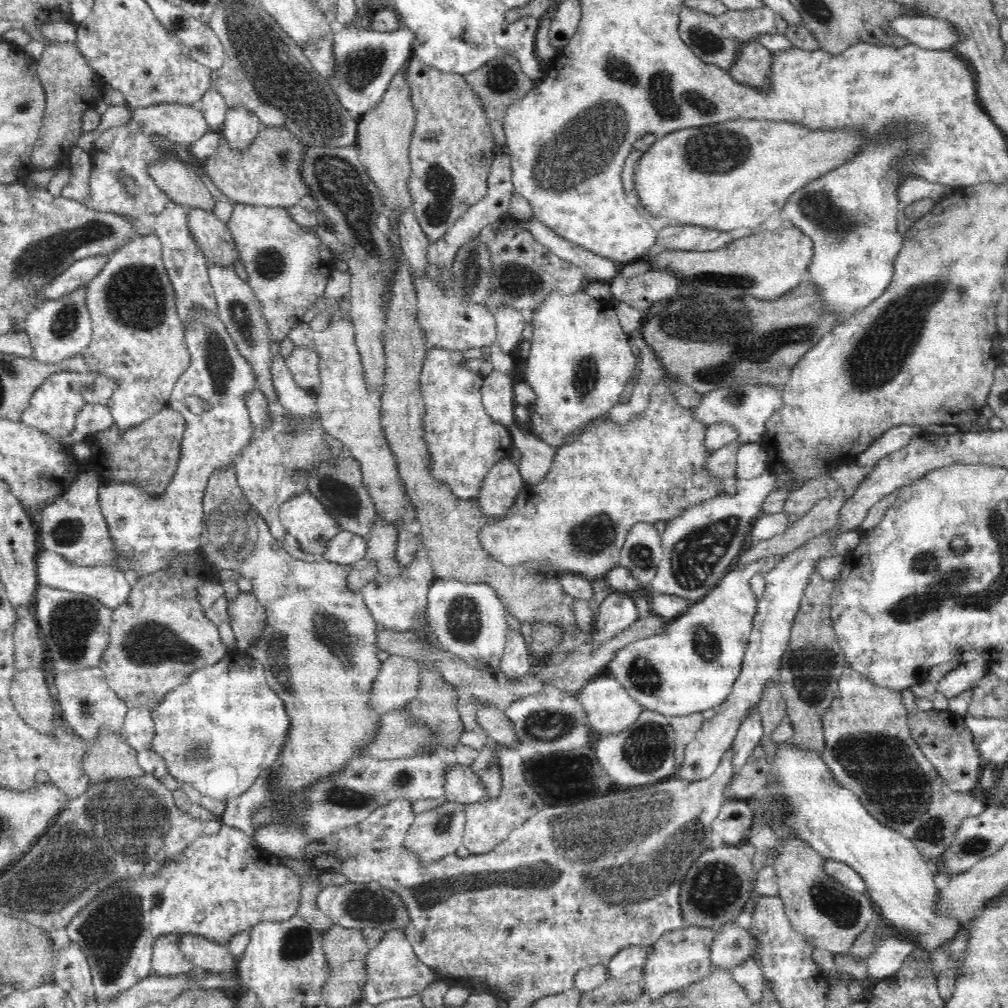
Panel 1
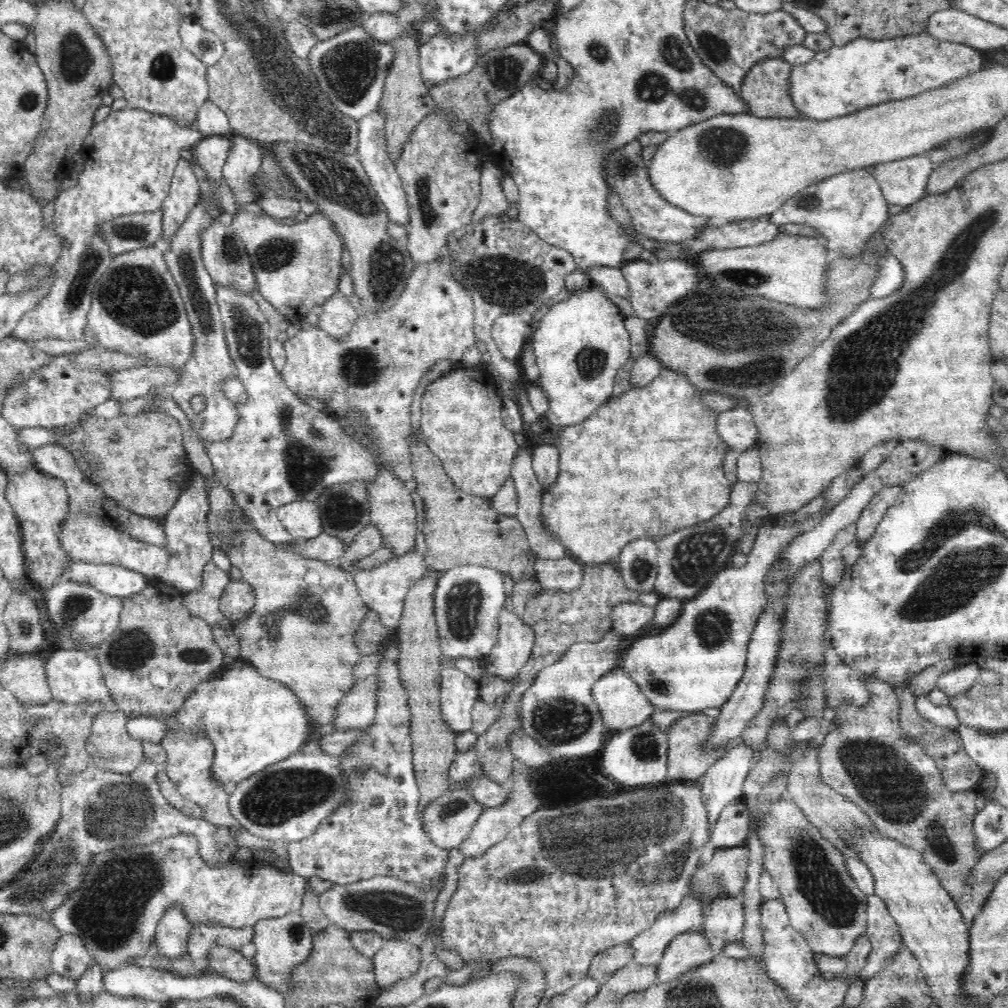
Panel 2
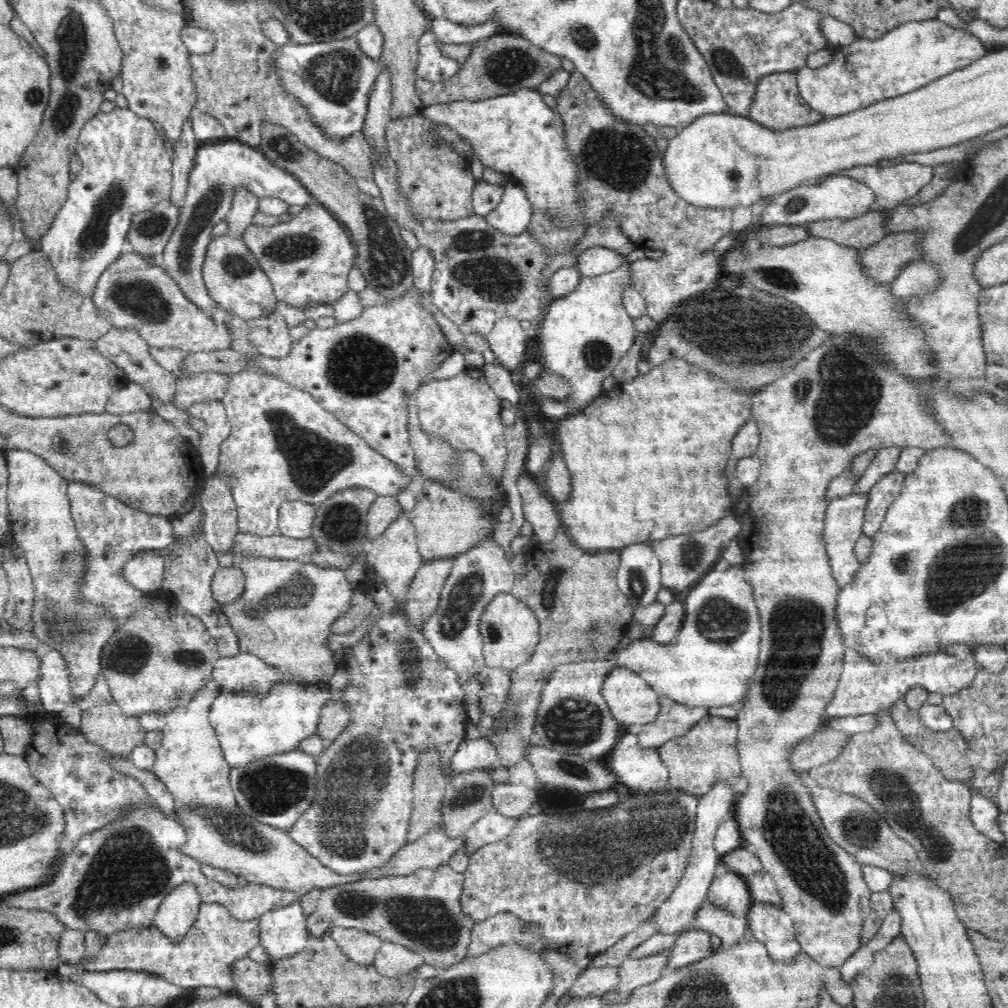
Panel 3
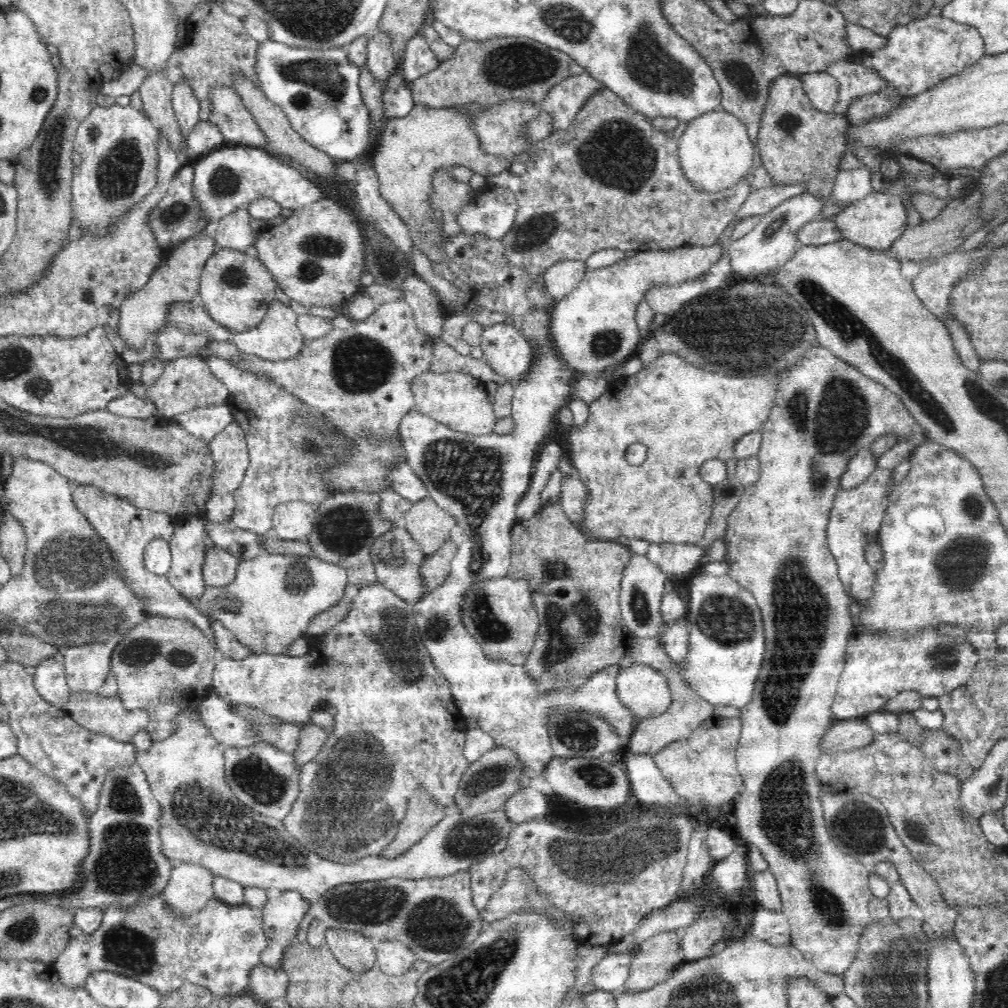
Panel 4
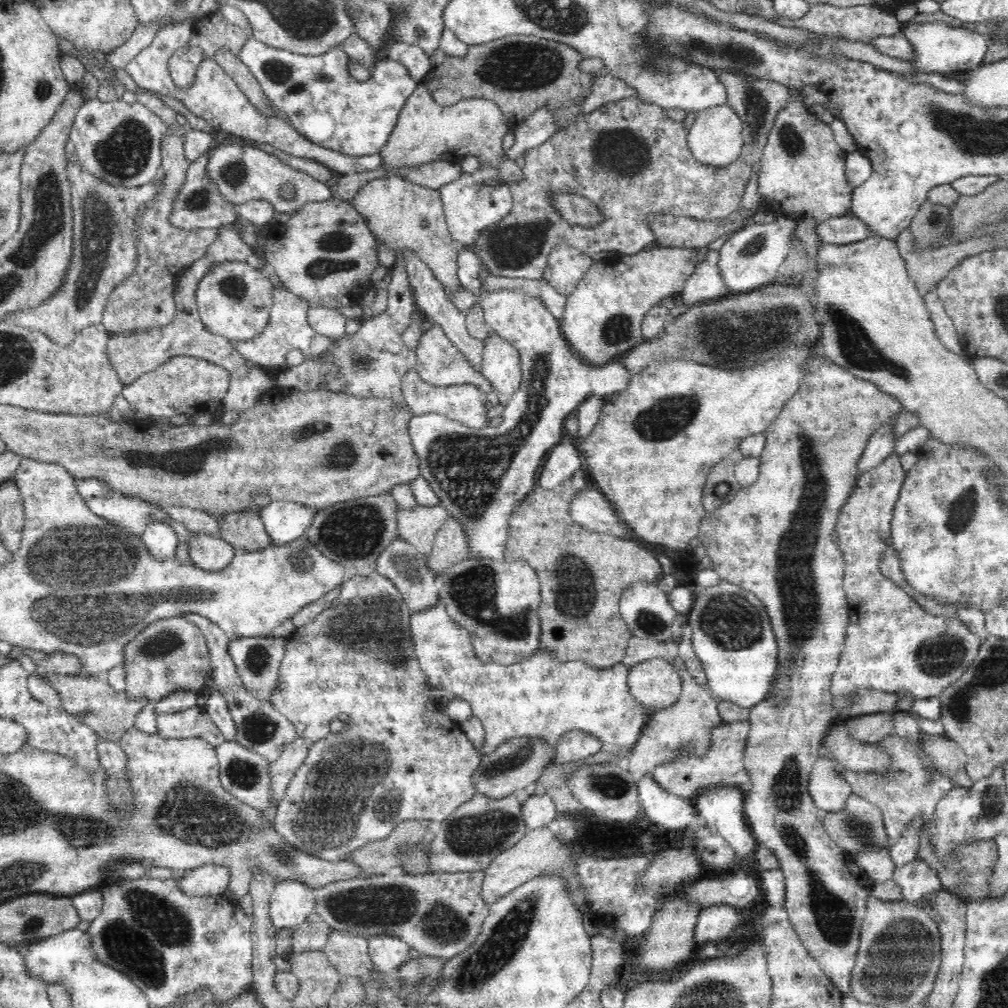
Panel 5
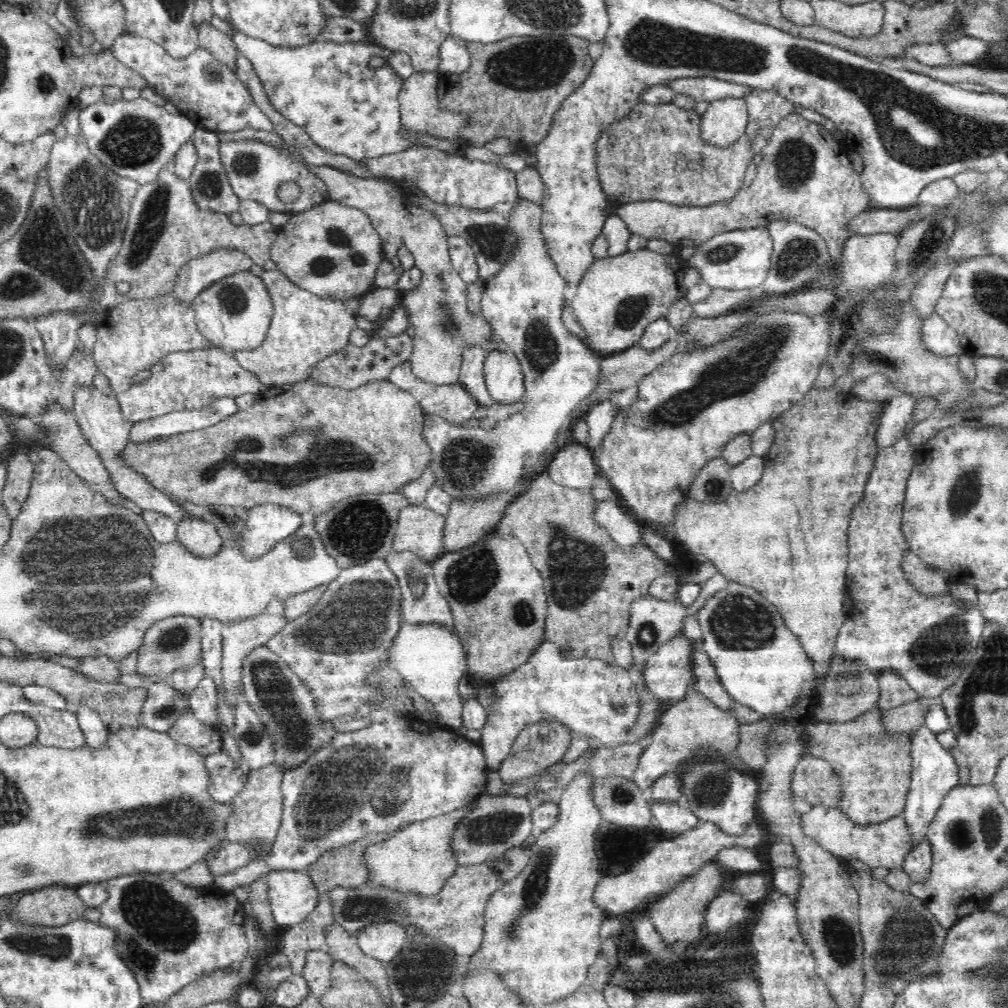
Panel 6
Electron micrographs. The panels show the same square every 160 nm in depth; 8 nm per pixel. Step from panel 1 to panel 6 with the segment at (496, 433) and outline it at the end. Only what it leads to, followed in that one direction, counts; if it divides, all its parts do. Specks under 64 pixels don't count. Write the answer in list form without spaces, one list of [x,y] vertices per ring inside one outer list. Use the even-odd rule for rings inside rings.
[[[410,361],[396,365],[389,381],[414,395],[426,415],[438,414],[449,423],[464,424],[474,418],[478,401],[462,385],[436,384],[421,381],[413,372]]]

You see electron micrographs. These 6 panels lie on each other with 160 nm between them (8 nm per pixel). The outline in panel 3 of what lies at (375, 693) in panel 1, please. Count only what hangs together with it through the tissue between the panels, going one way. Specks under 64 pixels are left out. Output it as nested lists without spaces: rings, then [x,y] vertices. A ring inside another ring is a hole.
[[[328,700],[320,713],[316,735],[322,737],[324,742],[332,743],[350,724],[350,713],[342,700]]]

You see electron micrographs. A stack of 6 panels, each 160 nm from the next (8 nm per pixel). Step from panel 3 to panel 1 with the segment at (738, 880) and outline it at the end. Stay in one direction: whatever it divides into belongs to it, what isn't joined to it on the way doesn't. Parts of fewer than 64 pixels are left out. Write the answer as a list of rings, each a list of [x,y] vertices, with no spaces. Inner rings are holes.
[[[726,922],[718,928],[710,954],[712,968],[732,971],[753,955],[751,934],[736,922]]]

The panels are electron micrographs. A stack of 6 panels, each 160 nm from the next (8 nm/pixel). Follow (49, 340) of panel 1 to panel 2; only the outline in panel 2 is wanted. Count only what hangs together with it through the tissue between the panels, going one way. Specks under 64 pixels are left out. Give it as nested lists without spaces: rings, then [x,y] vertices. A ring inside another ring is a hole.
[[[139,108],[114,110],[104,121],[90,128],[90,134],[84,140],[80,151],[85,161],[85,168],[80,174],[78,185],[62,191],[55,200],[56,233],[64,239],[64,250],[60,254],[60,260],[52,267],[56,280],[50,293],[39,306],[23,314],[12,332],[14,336],[18,336],[21,340],[35,341],[50,338],[84,339],[84,326],[87,324],[94,288],[114,258],[107,242],[101,237],[100,224],[120,216],[154,213],[161,210],[162,203],[170,194],[176,166],[183,158],[180,152],[184,148],[192,150],[203,138],[195,122],[180,125],[166,115],[154,114]]]

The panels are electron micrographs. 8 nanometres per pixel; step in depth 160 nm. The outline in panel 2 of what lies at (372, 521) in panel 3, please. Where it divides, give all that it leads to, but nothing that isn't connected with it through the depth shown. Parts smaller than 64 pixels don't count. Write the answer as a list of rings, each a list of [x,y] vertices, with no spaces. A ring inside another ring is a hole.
[[[368,524],[360,534],[356,535],[352,544],[348,546],[346,554],[336,564],[346,572],[356,573],[359,570],[354,564],[372,552],[376,552],[382,547],[382,542],[382,533],[375,526]]]

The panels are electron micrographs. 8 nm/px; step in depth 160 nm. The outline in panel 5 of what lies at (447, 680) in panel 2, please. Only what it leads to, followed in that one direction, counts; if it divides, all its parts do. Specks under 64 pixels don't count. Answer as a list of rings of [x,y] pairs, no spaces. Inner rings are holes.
[[[374,570],[370,576],[352,576],[340,586],[342,588],[338,598],[314,622],[296,629],[295,634],[288,638],[286,655],[280,664],[280,678],[278,678],[280,682],[277,682],[276,694],[270,698],[271,706],[296,727],[297,735],[304,737],[310,743],[308,756],[304,760],[305,764],[298,768],[277,806],[275,829],[286,843],[329,861],[344,860],[350,852],[366,846],[369,842],[384,840],[404,820],[429,820],[438,824],[447,819],[461,804],[476,794],[472,776],[480,768],[481,761],[481,755],[468,740],[464,731],[458,728],[458,723],[446,715],[444,708],[440,707],[435,698],[429,696],[432,688],[428,685],[426,674],[421,670],[418,658],[415,656],[415,645],[410,630],[410,607],[403,600],[396,585]],[[341,717],[345,719],[344,730],[332,733],[329,727],[330,721]]]

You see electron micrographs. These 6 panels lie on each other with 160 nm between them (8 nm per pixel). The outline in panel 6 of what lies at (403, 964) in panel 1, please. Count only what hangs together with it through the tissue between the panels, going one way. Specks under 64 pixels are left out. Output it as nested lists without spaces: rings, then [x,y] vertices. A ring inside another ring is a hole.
[[[378,922],[362,928],[356,937],[366,956],[388,965],[407,944],[405,932],[405,927],[398,922]]]

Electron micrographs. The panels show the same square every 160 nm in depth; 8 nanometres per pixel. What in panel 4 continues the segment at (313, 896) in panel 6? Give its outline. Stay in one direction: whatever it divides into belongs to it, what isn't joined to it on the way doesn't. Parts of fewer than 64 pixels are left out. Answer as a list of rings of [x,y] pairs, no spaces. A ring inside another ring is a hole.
[[[284,891],[277,899],[267,901],[263,909],[263,931],[269,942],[288,947],[294,944],[298,936],[298,926],[311,908],[311,902],[297,891]]]

